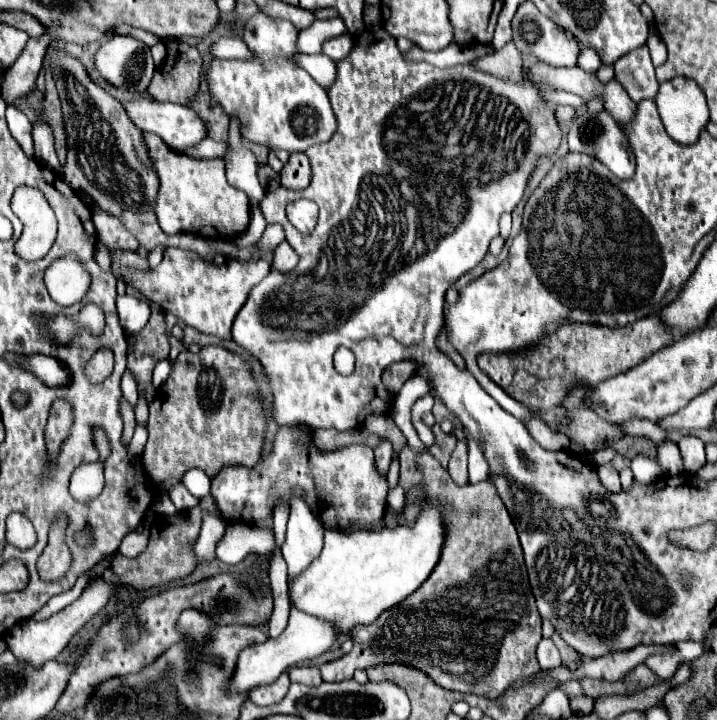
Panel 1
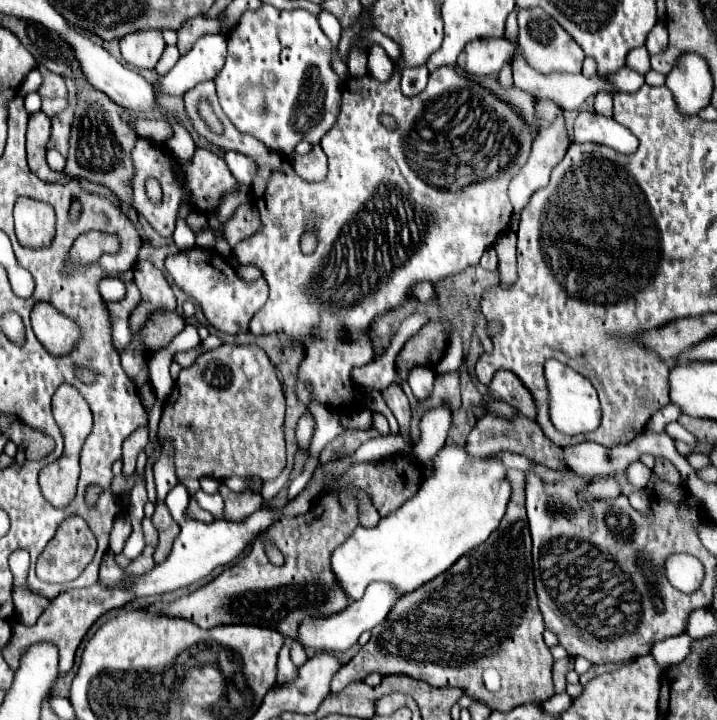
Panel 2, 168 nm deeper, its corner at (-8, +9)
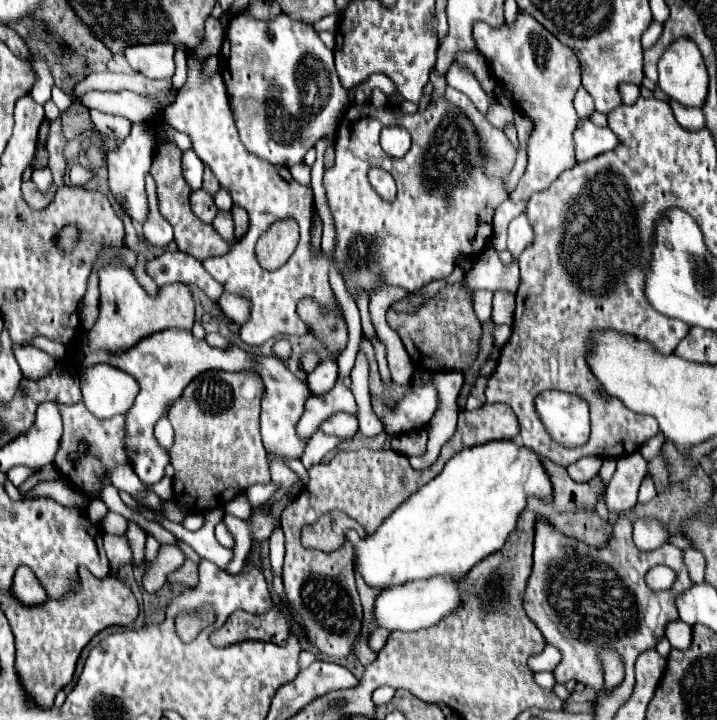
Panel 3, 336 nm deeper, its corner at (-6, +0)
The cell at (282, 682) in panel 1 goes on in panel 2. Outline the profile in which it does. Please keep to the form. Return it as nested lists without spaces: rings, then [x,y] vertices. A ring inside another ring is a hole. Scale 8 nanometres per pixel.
[[[292,643],[292,647],[290,647],[290,659],[294,661],[294,665],[296,667],[300,667],[306,659],[308,659],[308,655],[306,655],[306,651],[304,651],[304,647],[300,647],[300,643]]]

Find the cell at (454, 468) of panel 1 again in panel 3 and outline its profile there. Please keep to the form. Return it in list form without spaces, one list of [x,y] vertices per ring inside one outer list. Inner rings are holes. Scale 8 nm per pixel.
[[[542,458],[542,466],[552,482],[552,488],[554,488],[554,504],[564,512],[564,510],[570,510],[570,508],[594,508],[598,496],[600,496],[600,480],[598,478],[592,478],[590,484],[584,482],[584,484],[578,484],[570,478],[570,474],[566,472],[564,466],[558,466],[554,464],[552,460],[548,458]]]

